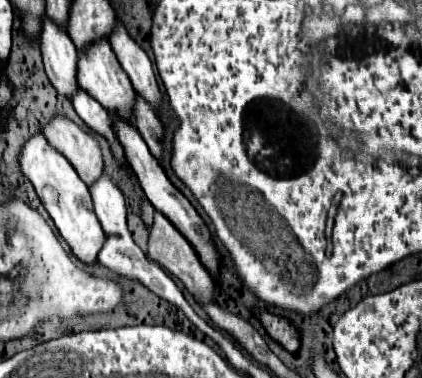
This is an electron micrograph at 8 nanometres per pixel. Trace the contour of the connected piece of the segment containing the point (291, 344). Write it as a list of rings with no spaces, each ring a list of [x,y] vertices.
[[[259,313],[259,319],[263,321],[267,333],[279,341],[287,351],[295,353],[301,347],[301,338],[298,329],[290,320],[284,317],[275,317],[271,313]]]

